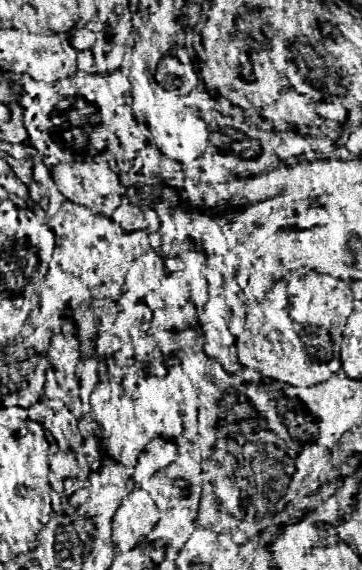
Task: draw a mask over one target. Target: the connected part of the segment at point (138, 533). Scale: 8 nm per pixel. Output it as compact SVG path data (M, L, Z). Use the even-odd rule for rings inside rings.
M129 486L127 492L121 496L113 514L113 530L111 530L113 544L119 550L133 548L143 536L149 534L157 516L159 510L149 498L149 494L141 488Z

